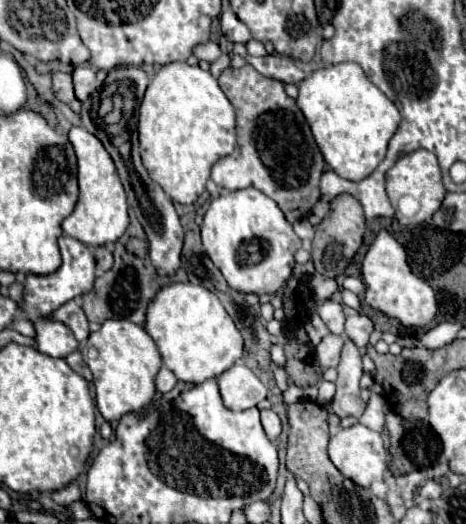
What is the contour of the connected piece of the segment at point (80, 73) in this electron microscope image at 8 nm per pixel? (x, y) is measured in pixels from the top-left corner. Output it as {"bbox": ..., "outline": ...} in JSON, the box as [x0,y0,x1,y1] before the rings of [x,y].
{"bbox":[73,66,99,102],"outline":[[[75,66],[73,70],[73,84],[75,84],[75,96],[83,102],[87,96],[99,88],[99,82],[95,78],[95,70],[91,66]]]}

